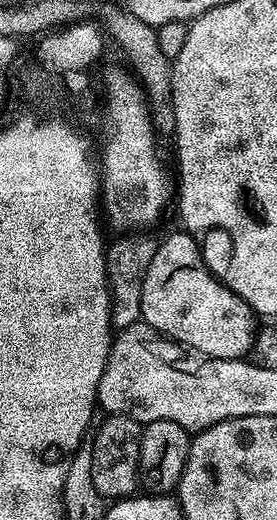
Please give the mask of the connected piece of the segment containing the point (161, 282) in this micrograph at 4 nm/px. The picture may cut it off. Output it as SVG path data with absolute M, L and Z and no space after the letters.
M179 231L158 241L158 250L156 255L152 255L152 263L148 263L142 284L141 320L147 321L155 334L163 338L171 337L172 340L203 353L203 358L215 361L237 361L245 358L251 352L254 343L256 314L248 303L244 303L244 299L240 299L240 295L233 293L211 273L207 258L202 258L202 253L194 241L197 240L185 231Z

